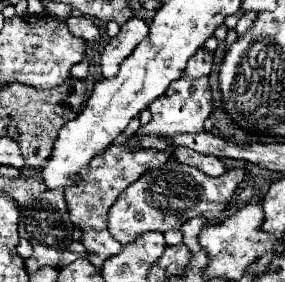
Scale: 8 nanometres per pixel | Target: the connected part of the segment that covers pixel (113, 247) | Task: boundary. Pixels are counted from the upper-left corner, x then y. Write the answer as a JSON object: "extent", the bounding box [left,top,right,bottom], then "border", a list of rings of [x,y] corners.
{"extent":[65,146,171,266],"border":[[[109,146],[103,154],[95,156],[91,160],[91,166],[85,170],[79,170],[79,176],[83,176],[83,184],[75,184],[71,188],[65,188],[65,200],[69,208],[69,220],[73,226],[83,230],[81,244],[87,250],[87,258],[93,266],[103,266],[103,262],[111,256],[115,256],[121,248],[121,244],[111,236],[107,228],[107,212],[117,200],[117,196],[135,180],[143,176],[143,172],[149,172],[151,168],[159,168],[167,162],[171,154],[167,152],[155,152],[155,150],[131,150],[129,146]]]}

